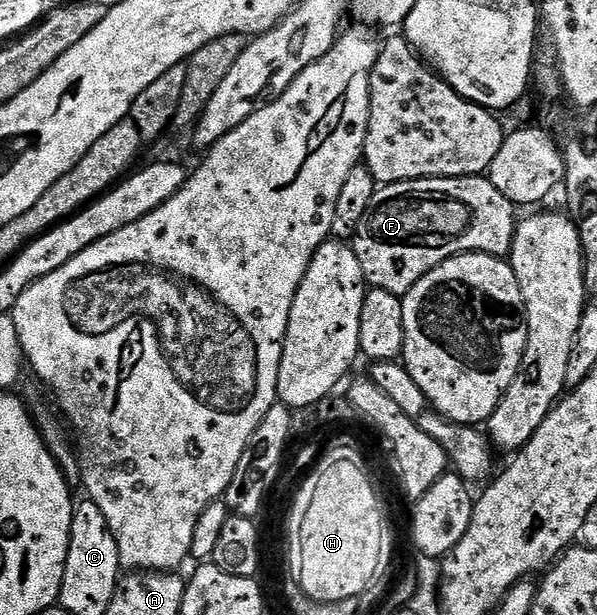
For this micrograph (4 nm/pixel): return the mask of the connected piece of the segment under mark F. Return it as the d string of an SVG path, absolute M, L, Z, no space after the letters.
M474 176L472 178L420 178L410 182L396 182L390 186L381 186L375 192L375 196L369 205L369 211L363 216L357 233L351 239L351 245L359 256L359 264L365 273L365 281L370 287L386 290L398 296L404 296L423 275L431 272L439 264L446 262L448 258L454 258L456 254L508 255L513 249L513 238L517 234L517 224L519 221L518 215L515 216L513 213L515 213L513 203L509 202L507 196L503 196L503 192L499 192L499 188L495 188L495 184L491 184L488 177L485 176Z

